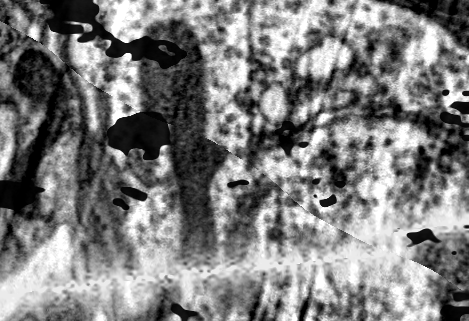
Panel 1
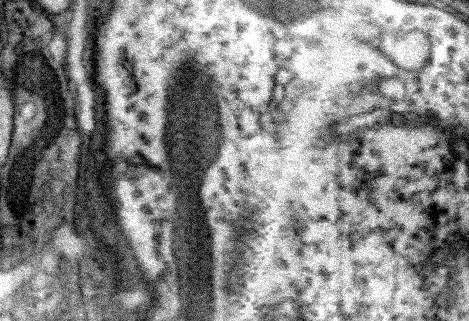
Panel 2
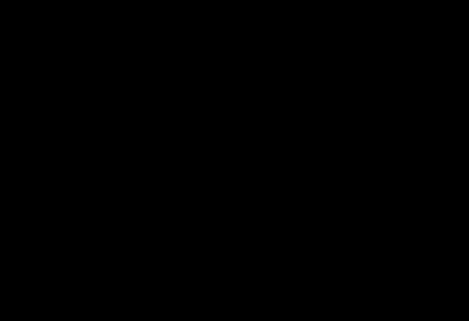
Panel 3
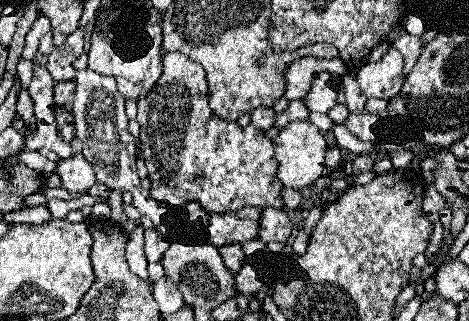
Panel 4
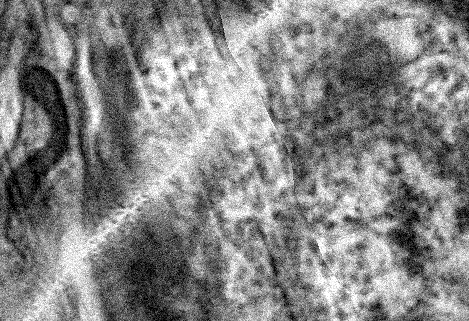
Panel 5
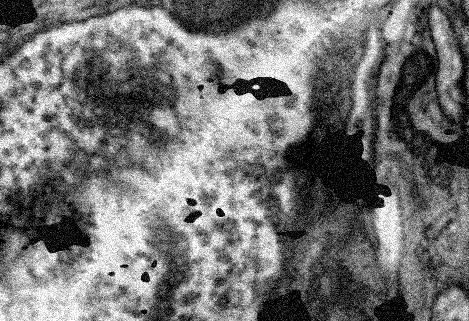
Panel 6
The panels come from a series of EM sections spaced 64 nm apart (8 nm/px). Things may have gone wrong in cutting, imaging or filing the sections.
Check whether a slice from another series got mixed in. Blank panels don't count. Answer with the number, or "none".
4

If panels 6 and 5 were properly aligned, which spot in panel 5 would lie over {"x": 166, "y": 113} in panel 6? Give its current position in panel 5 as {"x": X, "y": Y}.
{"x": 312, "y": 94}

